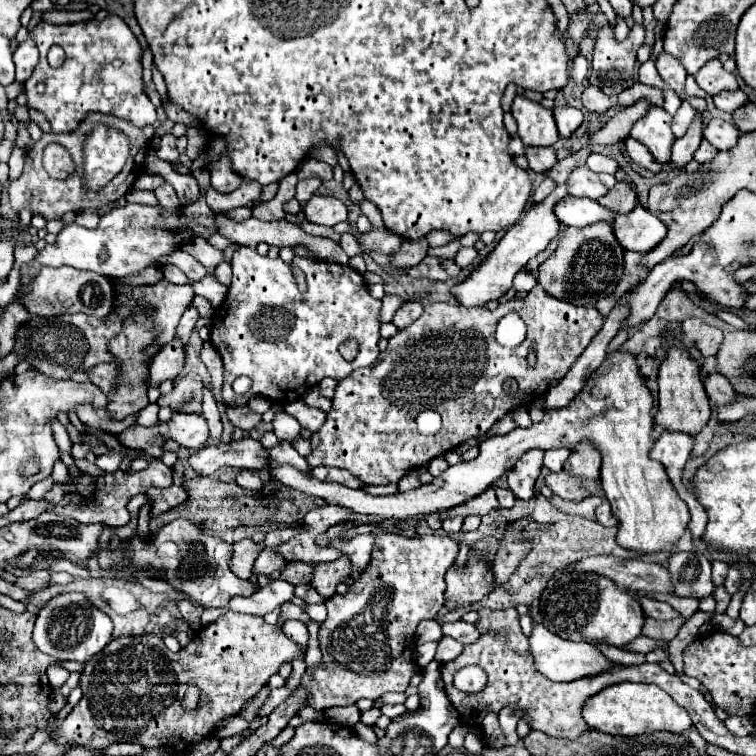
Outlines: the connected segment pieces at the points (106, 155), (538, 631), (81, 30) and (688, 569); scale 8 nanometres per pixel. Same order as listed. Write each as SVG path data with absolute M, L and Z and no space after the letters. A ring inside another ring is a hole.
M99 124L88 136L83 147L85 181L91 189L105 187L125 165L129 155L127 136Z
M541 623L533 625L529 643L531 643L531 653L535 657L535 667L539 669L539 673L543 673L551 681L575 681L587 675L593 677L595 673L603 673L603 669L611 669L611 665L615 665L595 645L565 641L559 635L545 629Z
M109 15L103 21L65 25L41 21L29 35L39 49L39 65L25 81L27 107L45 113L55 133L71 133L73 121L83 121L89 113L111 113L119 119L139 121L139 127L155 123L155 107L149 101L141 79L141 45L121 17ZM51 45L61 45L65 49L65 61L57 69L47 63L47 51ZM37 83L45 83L43 95L35 91Z
M673 553L667 565L671 581L675 581L677 597L701 599L715 591L711 581L711 563L703 553Z

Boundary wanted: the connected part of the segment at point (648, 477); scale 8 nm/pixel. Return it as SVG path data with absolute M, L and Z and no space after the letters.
M615 351L611 355L607 355L607 359L603 361L603 365L587 379L583 391L563 409L553 409L553 411L545 411L545 417L541 423L535 423L527 429L513 429L507 435L499 435L499 437L491 437L487 441L483 441L479 445L479 457L475 461L469 463L457 463L453 467L449 467L447 471L443 471L439 477L433 479L433 483L429 485L421 485L413 491L405 491L405 493L395 493L395 495L369 495L363 489L349 489L345 485L333 483L333 481L319 481L315 479L311 473L301 473L297 467L293 465L281 465L277 461L271 461L271 465L267 465L269 473L283 483L285 487L293 487L295 491L307 493L307 495L315 495L325 499L331 505L339 505L339 507L347 507L355 513L365 513L365 515L373 515L377 519L411 519L415 515L429 515L435 511L443 511L443 509L451 509L457 507L477 495L481 495L487 487L491 487L505 471L513 469L515 461L527 453L529 449L555 449L555 447L567 447L567 449L575 449L577 443L581 443L583 439L589 439L595 443L595 447L599 449L599 453L603 455L603 463L601 463L601 487L605 491L605 497L611 503L611 509L615 513L615 517L619 519L619 533L617 533L617 543L625 549L633 549L633 551L641 551L647 555L655 555L655 553L671 553L673 545L679 541L679 537L685 533L687 523L689 523L689 509L685 505L685 501L677 495L677 491L673 489L663 465L659 461L649 459L649 451L653 447L653 439L649 435L649 431L653 429L653 419L651 419L651 407L653 407L653 399L651 393L645 387L645 379L639 375L639 367L637 367L637 359L631 353L621 353Z

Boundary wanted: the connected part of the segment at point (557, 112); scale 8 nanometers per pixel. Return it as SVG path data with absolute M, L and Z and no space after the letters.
M555 105L551 111L557 123L559 137L569 137L583 123L583 113L571 105Z

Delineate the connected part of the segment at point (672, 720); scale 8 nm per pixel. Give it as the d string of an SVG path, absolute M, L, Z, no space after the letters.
M631 681L611 685L595 693L595 697L589 697L587 705L583 705L583 719L591 729L609 735L621 735L621 737L635 737L643 733L655 733L655 731L683 733L691 727L689 713L681 705L677 705L669 693L665 693L657 685L631 683Z

